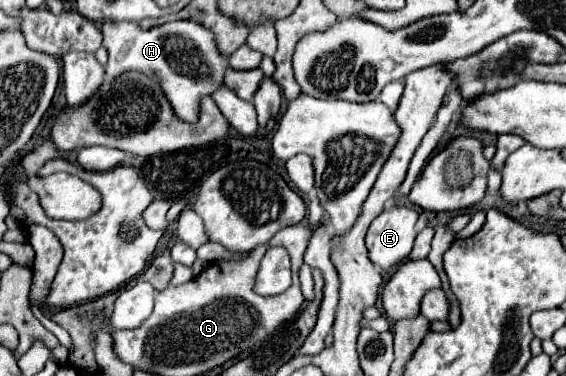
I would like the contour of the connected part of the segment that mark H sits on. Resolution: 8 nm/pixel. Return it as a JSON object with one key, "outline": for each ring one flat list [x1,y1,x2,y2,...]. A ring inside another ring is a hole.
{"outline":[[107,20,101,30,103,46,109,52,107,76,115,78,125,70,137,70,147,76,155,76,155,80,163,84,163,92,171,100,177,116,187,122,197,120,201,96,211,94,223,84,227,58,217,52,213,34,201,24,195,24,191,20,177,20,151,30,143,30,137,22]]}

